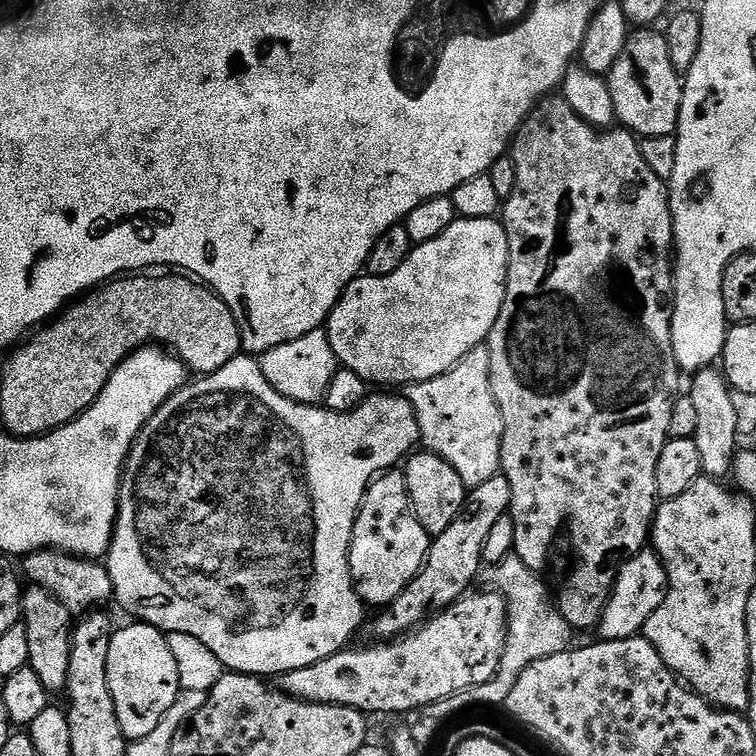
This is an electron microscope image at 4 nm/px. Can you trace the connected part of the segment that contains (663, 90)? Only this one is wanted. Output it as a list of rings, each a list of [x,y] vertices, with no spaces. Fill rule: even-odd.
[[[633,31],[606,79],[610,86],[610,98],[614,98],[616,119],[627,131],[640,138],[675,133],[680,121],[684,86],[681,73],[676,71],[674,62],[670,62],[670,50],[663,31]]]

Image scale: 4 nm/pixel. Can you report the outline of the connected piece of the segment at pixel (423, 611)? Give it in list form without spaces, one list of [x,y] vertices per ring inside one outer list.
[[[503,474],[471,489],[458,519],[431,541],[424,568],[408,583],[403,594],[381,611],[384,613],[377,620],[367,621],[366,632],[368,628],[371,639],[376,642],[395,640],[423,624],[425,620],[432,619],[437,612],[443,612],[465,595],[473,587],[472,579],[479,574],[480,568],[482,572],[482,557],[490,529],[494,522],[498,522],[498,518],[509,515],[509,506],[510,482]]]

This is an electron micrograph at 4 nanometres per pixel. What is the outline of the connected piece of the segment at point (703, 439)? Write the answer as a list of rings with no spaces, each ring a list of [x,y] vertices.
[[[712,366],[695,373],[691,380],[690,395],[698,413],[698,430],[694,439],[702,458],[702,473],[711,480],[727,481],[732,475],[732,463],[738,451],[736,440],[741,439],[738,418],[734,414],[733,391],[728,387],[723,371]]]

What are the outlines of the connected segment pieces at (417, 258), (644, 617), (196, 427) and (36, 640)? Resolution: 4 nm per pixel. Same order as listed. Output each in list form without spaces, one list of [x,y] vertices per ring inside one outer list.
[[[457,218],[444,233],[438,238],[434,238],[434,242],[415,245],[412,253],[406,258],[406,262],[402,262],[402,266],[398,266],[398,270],[394,270],[394,274],[386,274],[385,276],[361,274],[352,280],[328,316],[326,325],[328,341],[334,350],[337,361],[343,367],[354,370],[354,374],[358,374],[358,378],[365,380],[369,386],[376,386],[376,384],[401,384],[401,386],[421,384],[430,378],[438,378],[442,373],[449,372],[459,360],[466,354],[470,354],[470,350],[481,347],[487,341],[490,330],[502,310],[504,287],[507,281],[508,239],[504,233],[503,223],[496,218],[490,220],[461,220]]]
[[[654,550],[640,552],[627,564],[620,565],[612,593],[604,607],[604,613],[598,625],[600,640],[625,640],[631,636],[639,636],[644,631],[646,622],[658,606],[662,606],[664,596],[668,592],[668,575],[660,555]]]
[[[248,354],[236,356],[230,362],[226,362],[226,366],[222,366],[222,370],[197,379],[197,381],[197,384],[192,388],[193,400],[186,401],[185,404],[169,418],[168,424],[164,424],[165,413],[163,411],[155,412],[152,416],[152,423],[147,424],[147,426],[141,430],[140,437],[134,441],[132,450],[128,453],[128,462],[124,465],[124,479],[120,482],[120,513],[116,516],[116,530],[112,535],[112,545],[108,548],[106,557],[106,567],[112,579],[112,591],[114,593],[115,603],[120,603],[121,606],[132,615],[129,617],[146,624],[152,624],[165,634],[177,632],[178,634],[190,634],[190,638],[198,638],[198,642],[203,642],[204,645],[210,646],[210,650],[214,650],[214,654],[218,654],[218,662],[222,662],[225,669],[229,672],[245,672],[251,676],[261,678],[276,678],[279,677],[282,672],[298,670],[301,666],[310,666],[314,662],[322,662],[322,658],[330,658],[330,654],[341,651],[341,649],[351,641],[348,639],[350,639],[359,628],[361,631],[362,625],[365,623],[366,615],[364,616],[364,611],[366,611],[366,605],[357,594],[356,585],[352,583],[352,571],[350,570],[350,562],[348,561],[350,546],[352,545],[352,535],[354,534],[354,522],[356,521],[356,515],[360,512],[360,503],[364,500],[366,493],[368,493],[369,484],[371,484],[381,472],[395,469],[397,465],[399,465],[396,463],[398,463],[400,459],[401,463],[401,461],[420,444],[418,418],[416,417],[414,406],[408,401],[407,395],[404,394],[400,394],[400,396],[369,395],[368,399],[361,402],[352,412],[332,412],[327,406],[299,404],[296,400],[291,400],[282,394],[278,394],[278,390],[274,390],[274,386],[270,386],[270,382],[266,382],[266,378],[262,374],[259,363]]]
[[[28,586],[22,592],[22,622],[26,626],[26,639],[30,645],[28,667],[34,670],[34,674],[38,674],[38,678],[42,678],[42,686],[46,686],[49,693],[63,693],[68,687],[68,675],[70,674],[74,613],[66,610],[66,606],[62,606],[62,602],[58,602],[58,598],[46,589]]]

